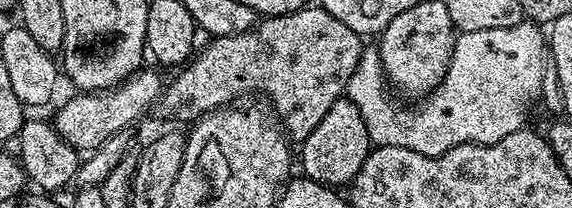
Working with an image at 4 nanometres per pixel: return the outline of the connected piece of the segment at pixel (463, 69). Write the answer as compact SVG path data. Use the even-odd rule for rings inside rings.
M522 20L511 28L458 33L445 78L418 110L404 110L392 98L376 49L362 53L349 81L347 96L362 112L373 146L398 146L438 158L459 144L495 144L503 136L522 129L529 105L541 97L546 61L547 38L542 27Z

